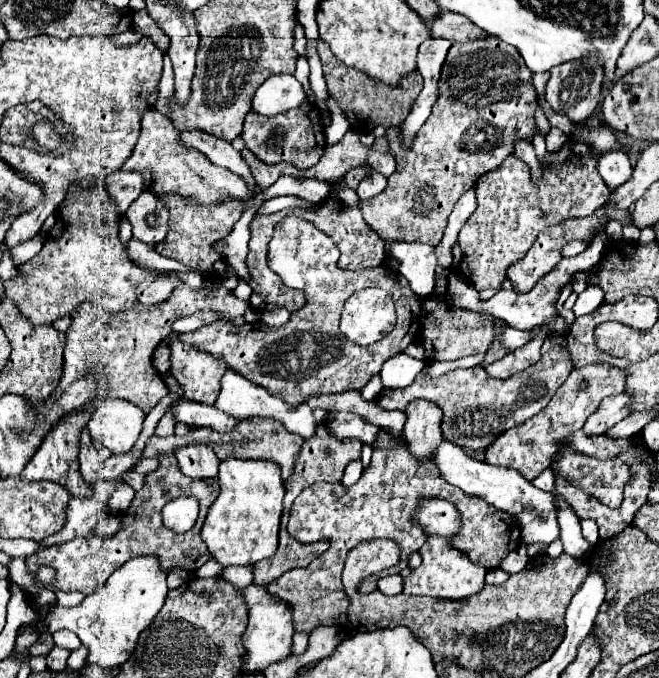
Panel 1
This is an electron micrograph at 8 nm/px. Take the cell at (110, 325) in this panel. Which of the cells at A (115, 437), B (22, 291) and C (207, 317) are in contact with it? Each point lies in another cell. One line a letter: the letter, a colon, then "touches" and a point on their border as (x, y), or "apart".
A: touches (125, 400)
B: touches (128, 308)
C: touches (193, 313)

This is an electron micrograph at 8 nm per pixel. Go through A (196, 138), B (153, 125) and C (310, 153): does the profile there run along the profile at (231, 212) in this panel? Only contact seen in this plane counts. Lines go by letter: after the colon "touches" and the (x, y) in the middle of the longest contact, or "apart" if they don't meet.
A: apart
B: touches (201, 203)
C: apart

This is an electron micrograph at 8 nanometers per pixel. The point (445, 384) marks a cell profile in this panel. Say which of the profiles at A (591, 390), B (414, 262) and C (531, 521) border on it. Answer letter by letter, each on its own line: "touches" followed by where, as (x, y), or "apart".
A: touches (534, 414)
B: apart
C: touches (456, 444)

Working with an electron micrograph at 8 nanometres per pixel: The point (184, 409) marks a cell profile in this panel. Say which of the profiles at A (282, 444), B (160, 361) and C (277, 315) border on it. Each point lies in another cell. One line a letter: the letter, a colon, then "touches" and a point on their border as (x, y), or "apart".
A: touches (216, 430)
B: apart
C: apart

